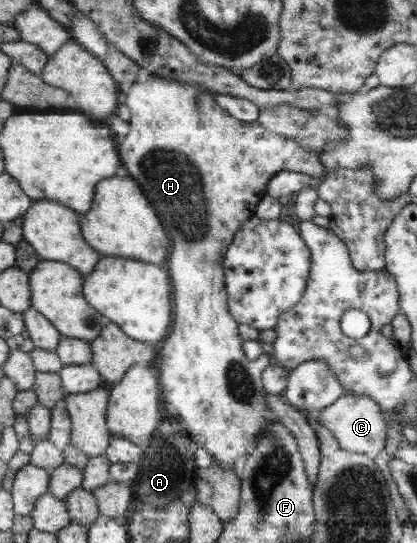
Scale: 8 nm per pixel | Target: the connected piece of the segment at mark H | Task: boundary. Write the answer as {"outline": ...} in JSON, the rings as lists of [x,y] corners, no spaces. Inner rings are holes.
{"outline":[[[151,77],[151,79],[141,82],[133,82],[126,86],[126,102],[125,106],[129,107],[131,118],[130,131],[127,138],[123,140],[117,148],[119,148],[119,156],[123,166],[127,168],[129,176],[133,176],[133,180],[139,184],[139,188],[143,190],[143,194],[147,196],[147,200],[157,206],[155,212],[159,214],[159,218],[163,220],[163,228],[169,234],[171,240],[171,254],[169,254],[169,279],[172,283],[172,306],[173,318],[169,334],[167,338],[161,342],[161,360],[159,360],[159,375],[160,388],[162,390],[160,396],[162,401],[172,405],[177,410],[178,418],[185,422],[185,428],[188,430],[190,437],[201,448],[208,450],[212,456],[212,460],[216,460],[222,468],[232,468],[237,466],[245,459],[247,454],[251,454],[258,443],[260,432],[272,422],[270,415],[267,414],[267,401],[265,398],[266,390],[262,383],[262,372],[269,365],[272,357],[269,348],[264,347],[265,351],[257,360],[249,360],[243,352],[243,341],[238,332],[239,323],[231,317],[227,308],[227,292],[224,284],[223,259],[227,252],[228,246],[231,244],[235,233],[243,226],[243,223],[251,216],[256,214],[256,208],[261,199],[265,196],[267,183],[281,171],[298,172],[308,174],[312,177],[318,177],[325,174],[323,165],[318,159],[318,156],[307,147],[301,146],[293,139],[284,137],[283,135],[271,132],[264,126],[255,122],[243,122],[231,116],[226,110],[223,110],[213,98],[214,93],[207,91],[205,88],[200,88],[195,84],[177,81],[169,77]]]}

